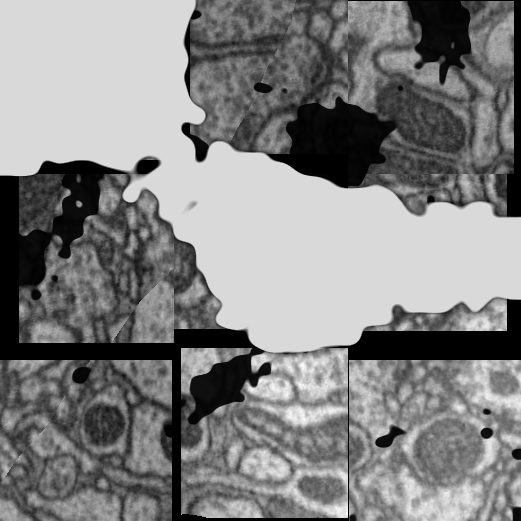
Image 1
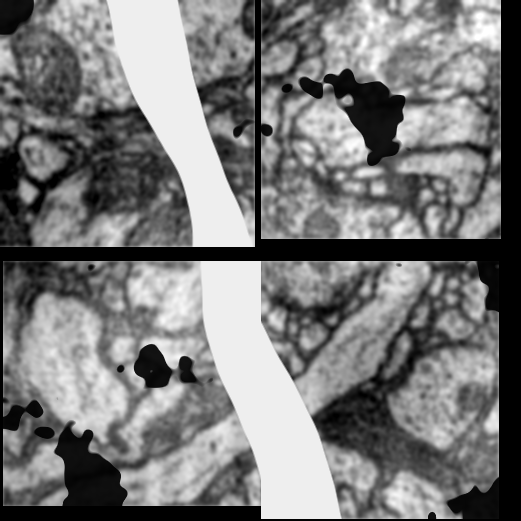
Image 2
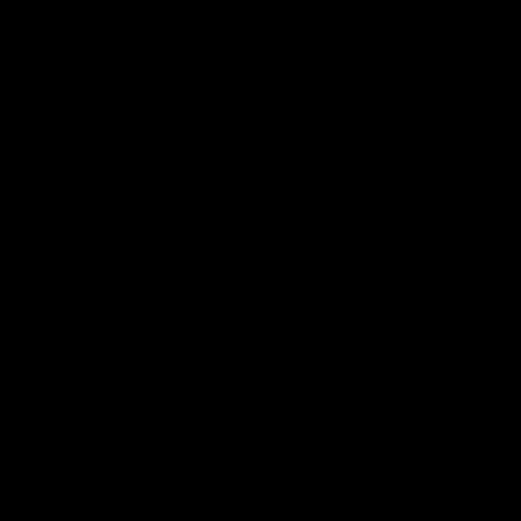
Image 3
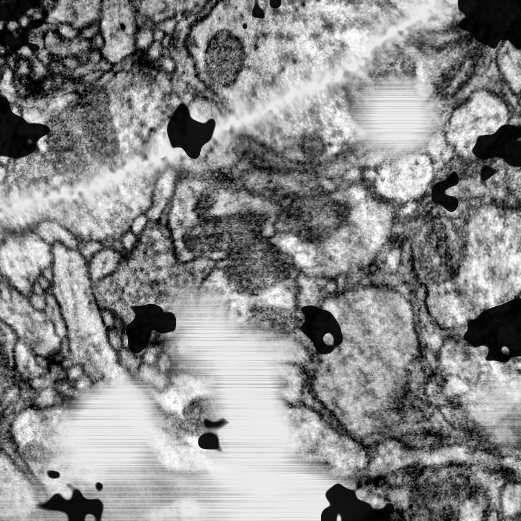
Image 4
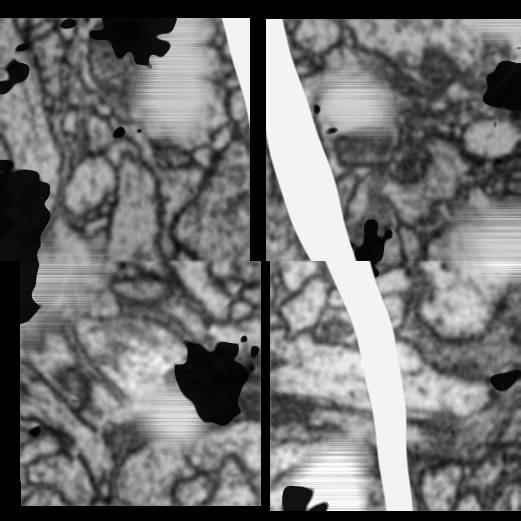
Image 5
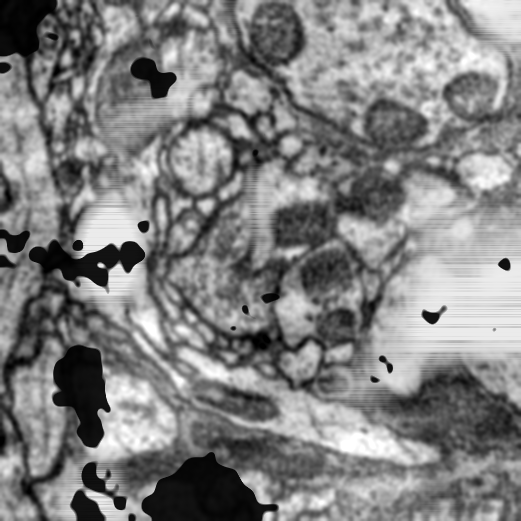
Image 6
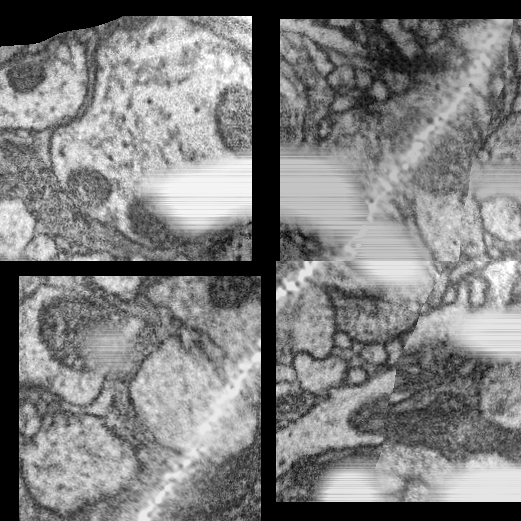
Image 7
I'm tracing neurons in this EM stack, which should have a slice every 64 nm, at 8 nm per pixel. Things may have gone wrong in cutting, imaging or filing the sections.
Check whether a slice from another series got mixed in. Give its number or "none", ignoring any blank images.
1

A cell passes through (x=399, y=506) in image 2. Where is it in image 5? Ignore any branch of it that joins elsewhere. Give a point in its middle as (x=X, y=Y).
(x=147, y=480)

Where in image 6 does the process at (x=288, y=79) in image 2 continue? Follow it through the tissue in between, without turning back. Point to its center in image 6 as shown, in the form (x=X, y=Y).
(x=200, y=105)

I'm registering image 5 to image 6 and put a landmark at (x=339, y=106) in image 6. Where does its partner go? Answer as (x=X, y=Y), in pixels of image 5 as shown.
(x=395, y=45)

